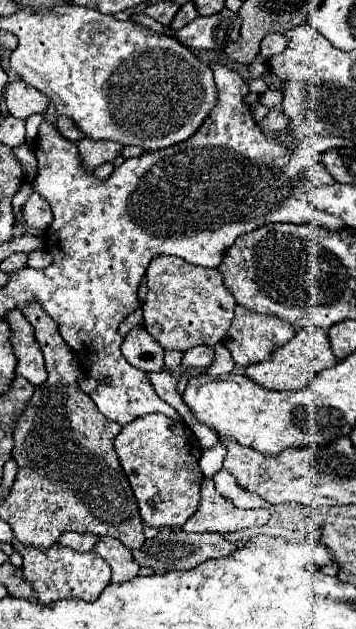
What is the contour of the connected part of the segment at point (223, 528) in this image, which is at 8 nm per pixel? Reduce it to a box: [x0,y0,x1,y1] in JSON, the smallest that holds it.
[184,478,270,532]

